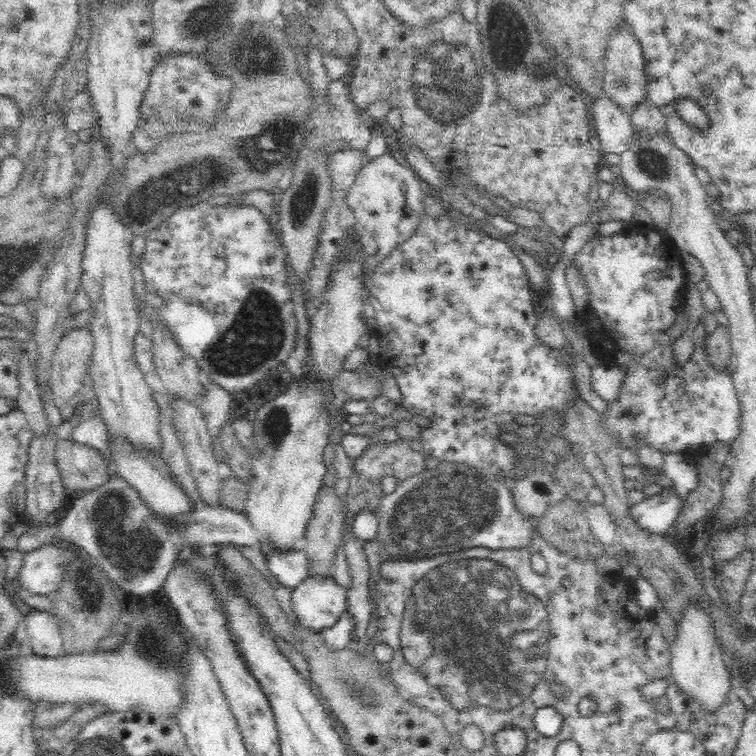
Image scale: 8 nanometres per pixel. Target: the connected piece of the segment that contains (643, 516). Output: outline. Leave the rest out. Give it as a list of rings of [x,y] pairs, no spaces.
[[[674,492],[654,495],[628,507],[627,516],[640,530],[665,535],[670,526],[677,524],[681,503]]]

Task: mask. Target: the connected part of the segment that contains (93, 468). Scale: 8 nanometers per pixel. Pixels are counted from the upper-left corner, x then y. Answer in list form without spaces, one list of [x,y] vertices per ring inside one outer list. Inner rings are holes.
[[[73,436],[57,437],[55,463],[63,486],[74,495],[92,491],[110,480],[108,461],[102,452],[79,443]]]

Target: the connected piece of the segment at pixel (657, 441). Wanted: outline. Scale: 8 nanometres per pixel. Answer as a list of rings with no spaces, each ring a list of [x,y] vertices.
[[[632,228],[632,230],[624,230],[624,232],[614,232],[610,236],[604,236],[597,234],[592,237],[592,240],[588,242],[575,256],[575,265],[579,271],[580,278],[584,280],[584,288],[586,288],[586,294],[588,294],[588,304],[582,311],[577,312],[577,322],[586,327],[585,338],[588,339],[588,344],[592,348],[592,352],[595,352],[596,356],[599,355],[599,360],[604,361],[603,364],[612,364],[617,367],[617,370],[621,372],[621,381],[615,390],[613,399],[606,399],[606,408],[599,413],[599,419],[603,426],[604,432],[607,434],[614,447],[619,450],[630,450],[635,452],[638,456],[640,448],[647,446],[648,448],[655,448],[659,450],[665,456],[668,454],[680,454],[686,455],[686,458],[690,461],[697,461],[703,451],[706,451],[714,443],[718,442],[733,442],[739,426],[739,414],[740,405],[737,399],[737,392],[733,385],[731,374],[727,367],[720,367],[714,365],[710,359],[708,359],[708,347],[706,347],[706,338],[702,342],[696,342],[694,345],[694,352],[688,358],[688,360],[678,360],[676,358],[676,352],[674,352],[674,336],[672,336],[672,330],[676,328],[677,319],[676,314],[680,308],[685,306],[686,298],[686,282],[688,281],[685,268],[680,266],[681,257],[678,251],[675,251],[673,246],[670,246],[664,236],[660,236],[658,232],[654,230],[644,230],[644,228]]]

